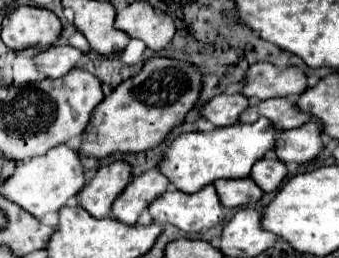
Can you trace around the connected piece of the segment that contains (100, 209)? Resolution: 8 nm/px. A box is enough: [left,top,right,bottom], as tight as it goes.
[79,161,131,219]

